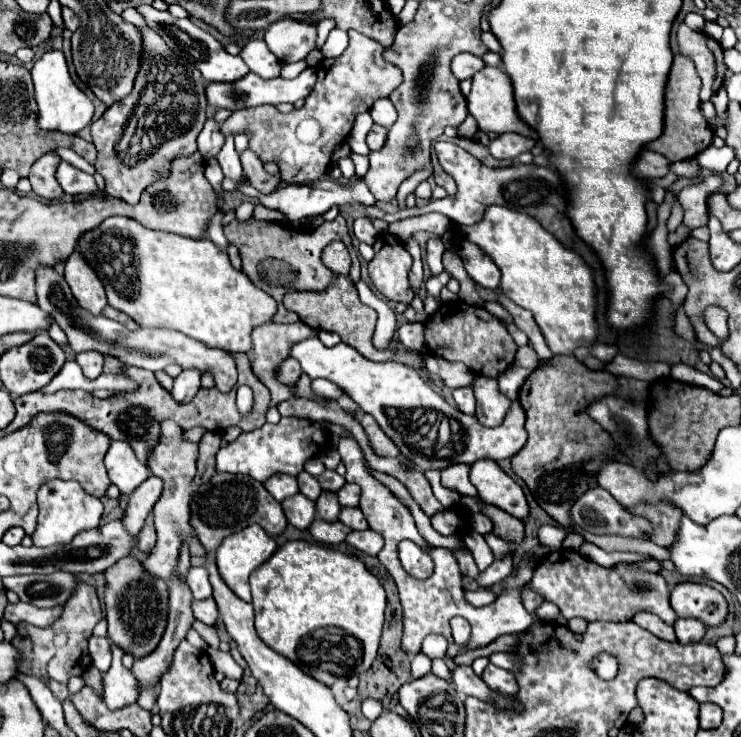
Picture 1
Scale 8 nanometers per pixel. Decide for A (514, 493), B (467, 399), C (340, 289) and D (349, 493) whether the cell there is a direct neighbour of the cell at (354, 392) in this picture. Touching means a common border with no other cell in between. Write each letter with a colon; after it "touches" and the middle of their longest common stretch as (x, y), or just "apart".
A: touches (485, 458)
B: touches (462, 411)
C: touches (363, 355)
D: apart

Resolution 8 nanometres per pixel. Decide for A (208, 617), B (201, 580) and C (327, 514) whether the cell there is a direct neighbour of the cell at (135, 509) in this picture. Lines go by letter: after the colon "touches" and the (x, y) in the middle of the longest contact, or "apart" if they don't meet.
A: apart
B: apart
C: apart

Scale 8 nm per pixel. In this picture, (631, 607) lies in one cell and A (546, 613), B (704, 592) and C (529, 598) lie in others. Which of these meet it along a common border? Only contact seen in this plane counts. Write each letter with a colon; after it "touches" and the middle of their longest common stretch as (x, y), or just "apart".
A: touches (555, 604)
B: touches (671, 605)
C: touches (536, 592)

